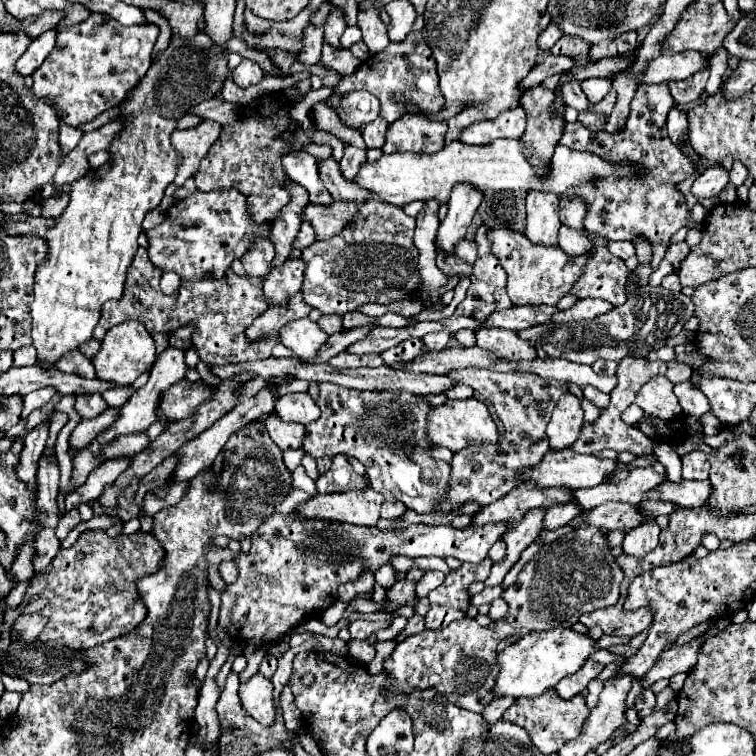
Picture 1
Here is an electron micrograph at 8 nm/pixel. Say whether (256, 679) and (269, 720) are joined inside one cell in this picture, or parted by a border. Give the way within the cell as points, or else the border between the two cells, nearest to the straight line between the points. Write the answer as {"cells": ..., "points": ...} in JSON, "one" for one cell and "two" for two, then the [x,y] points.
{"cells":"one","points":[[264,714]]}

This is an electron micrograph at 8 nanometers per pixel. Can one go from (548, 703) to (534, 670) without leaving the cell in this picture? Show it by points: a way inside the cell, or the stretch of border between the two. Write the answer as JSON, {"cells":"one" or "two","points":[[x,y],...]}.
{"cells":"two","points":[[514,700],[535,699],[537,696],[542,696],[543,692],[546,692],[551,688],[554,688]]}

